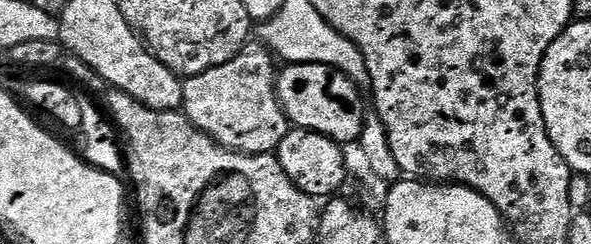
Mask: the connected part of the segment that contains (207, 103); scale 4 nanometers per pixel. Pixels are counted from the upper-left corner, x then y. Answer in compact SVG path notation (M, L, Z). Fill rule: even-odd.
M246 48L227 64L186 77L183 82L185 115L204 134L240 154L272 154L291 129L277 98L278 63L268 49L260 49Z

